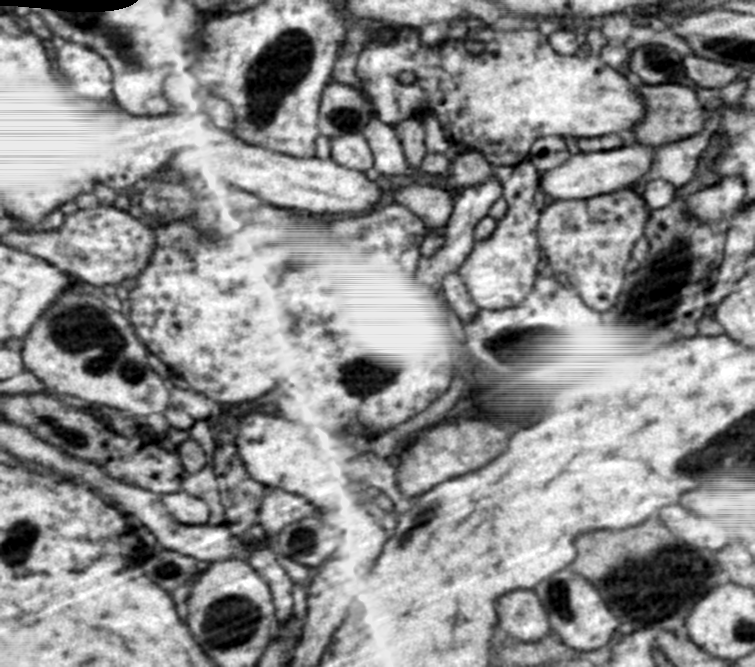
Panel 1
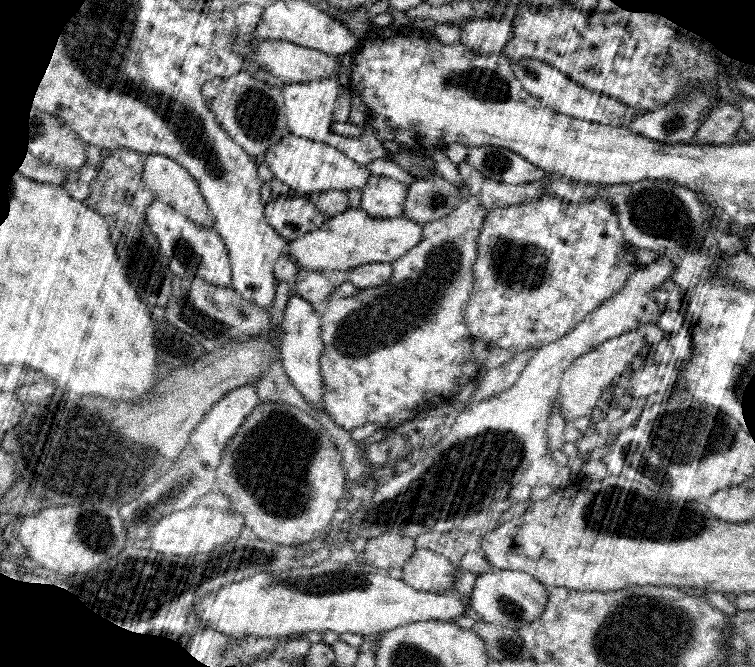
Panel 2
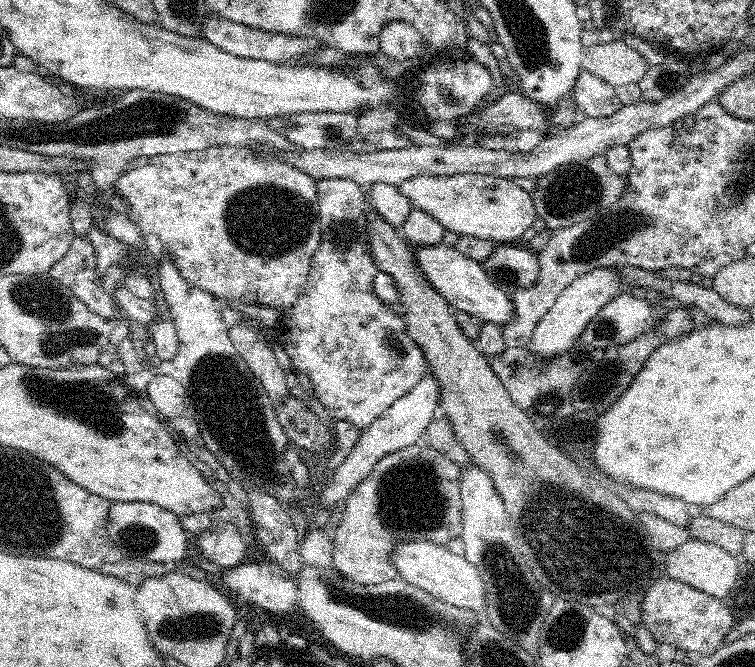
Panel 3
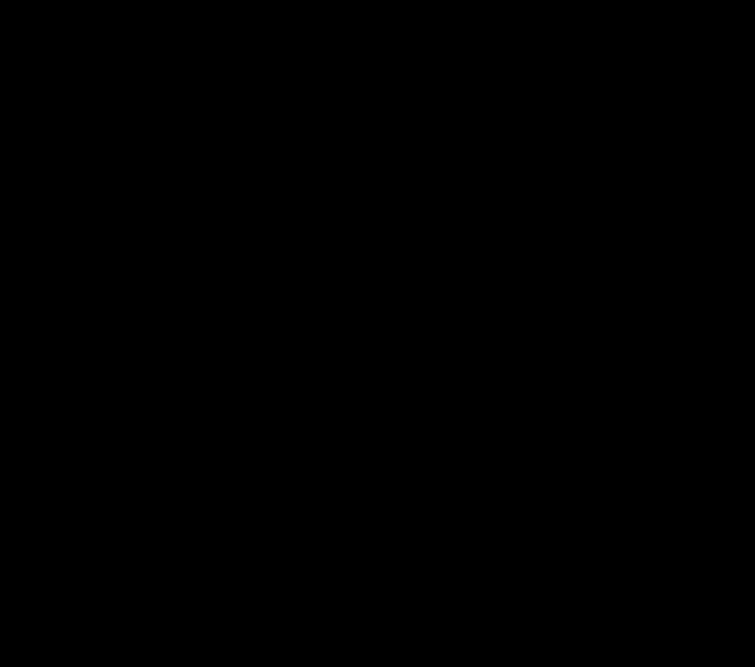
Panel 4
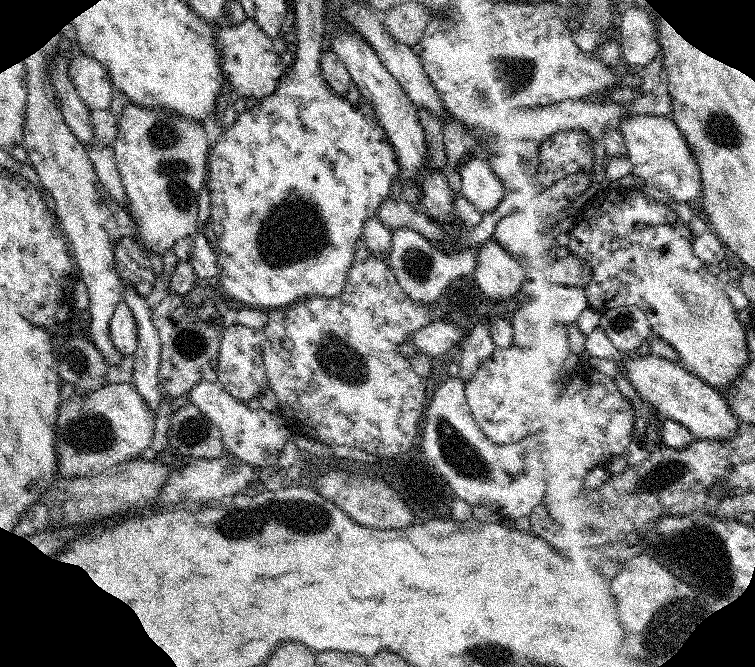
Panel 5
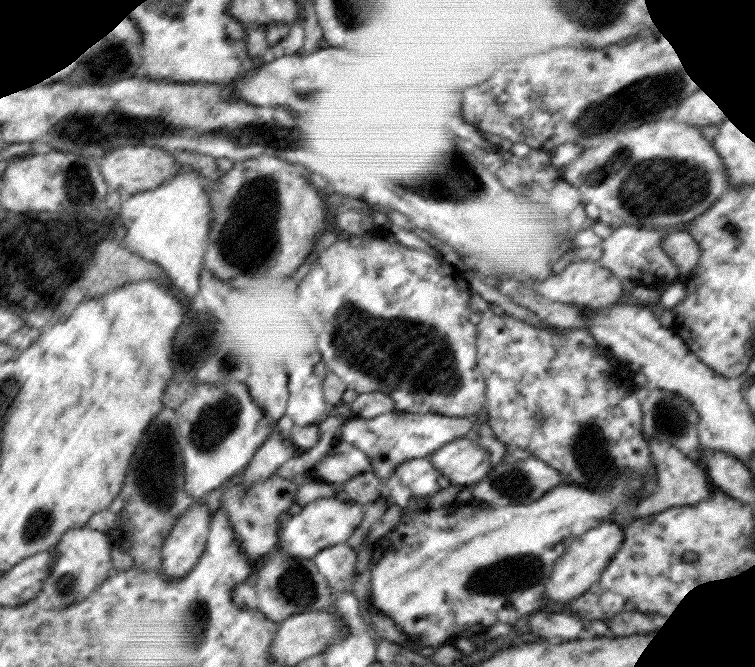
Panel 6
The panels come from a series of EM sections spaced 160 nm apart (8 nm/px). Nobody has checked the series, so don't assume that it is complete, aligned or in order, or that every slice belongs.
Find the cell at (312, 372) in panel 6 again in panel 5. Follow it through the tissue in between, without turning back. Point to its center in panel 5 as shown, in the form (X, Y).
(514, 393)

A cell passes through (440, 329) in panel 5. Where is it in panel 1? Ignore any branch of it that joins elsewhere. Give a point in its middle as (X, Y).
(474, 204)

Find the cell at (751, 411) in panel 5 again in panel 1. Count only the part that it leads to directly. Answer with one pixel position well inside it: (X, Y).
(674, 113)

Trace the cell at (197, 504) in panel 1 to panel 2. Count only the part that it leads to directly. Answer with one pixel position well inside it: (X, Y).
(509, 600)

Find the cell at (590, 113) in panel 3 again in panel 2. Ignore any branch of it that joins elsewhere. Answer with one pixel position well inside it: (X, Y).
(302, 23)

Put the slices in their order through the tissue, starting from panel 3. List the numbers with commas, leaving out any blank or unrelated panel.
3, 2, 6, 1, 5

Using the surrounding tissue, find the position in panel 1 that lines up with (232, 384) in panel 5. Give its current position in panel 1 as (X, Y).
(305, 476)

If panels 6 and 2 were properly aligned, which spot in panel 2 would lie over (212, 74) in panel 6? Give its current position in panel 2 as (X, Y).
(254, 616)

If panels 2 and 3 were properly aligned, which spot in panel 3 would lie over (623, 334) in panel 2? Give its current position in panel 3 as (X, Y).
(151, 236)

